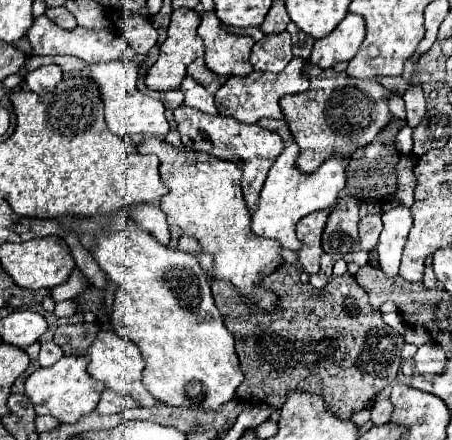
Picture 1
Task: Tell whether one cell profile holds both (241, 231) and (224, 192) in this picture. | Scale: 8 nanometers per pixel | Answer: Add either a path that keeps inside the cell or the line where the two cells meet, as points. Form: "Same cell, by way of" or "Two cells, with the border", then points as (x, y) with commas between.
Same cell, by way of (239, 215)

